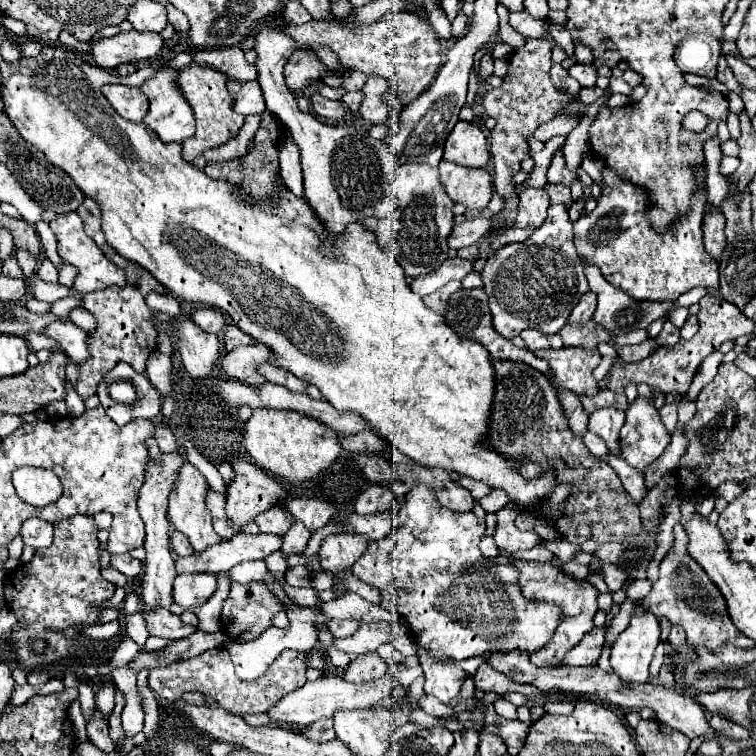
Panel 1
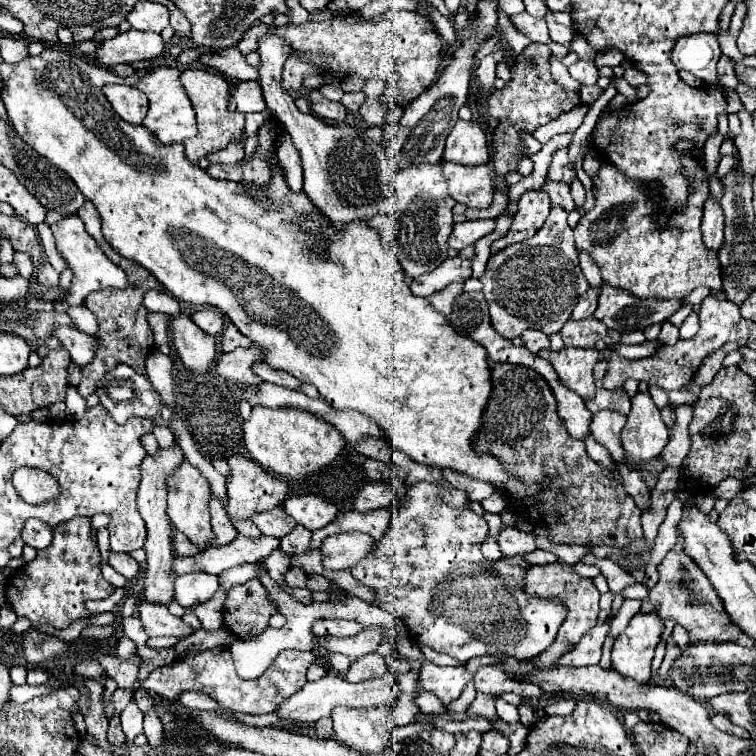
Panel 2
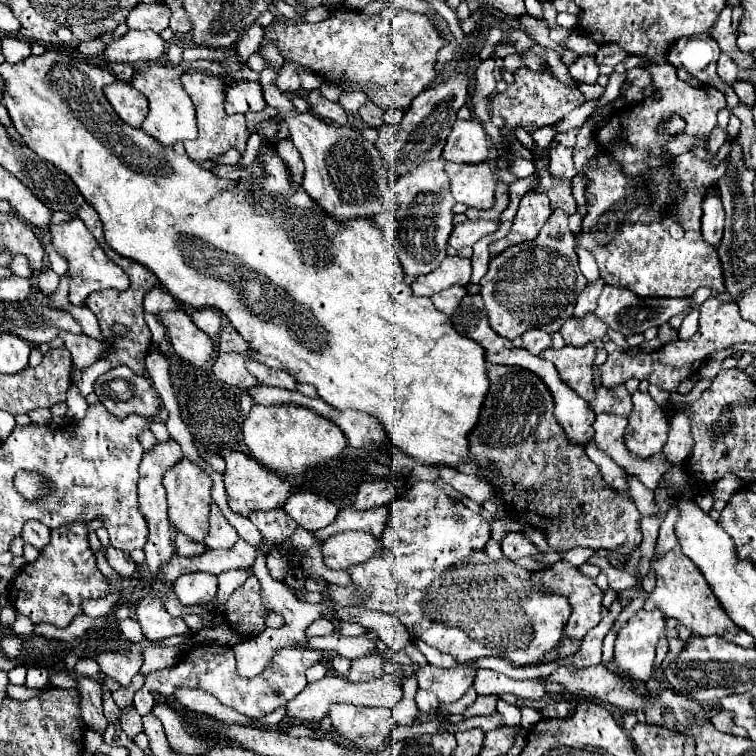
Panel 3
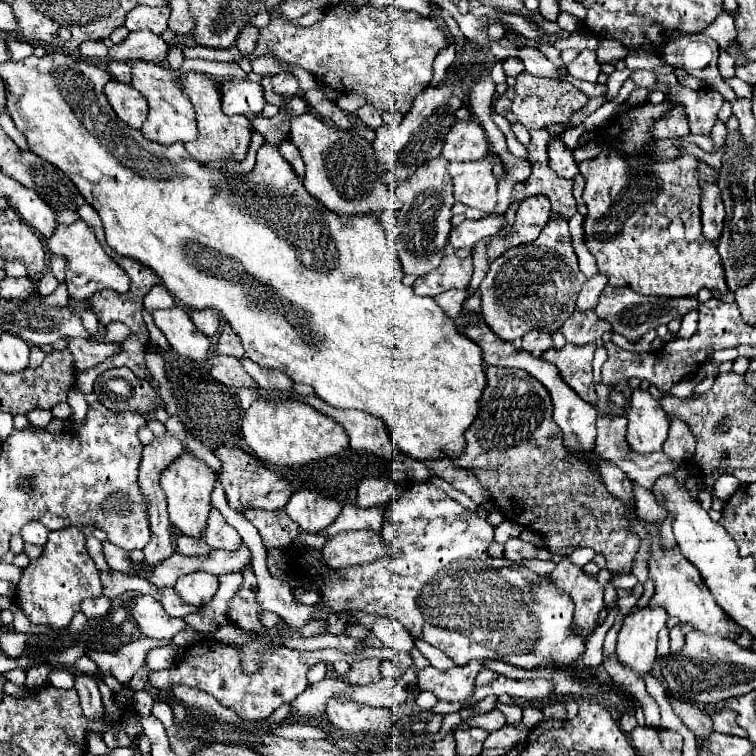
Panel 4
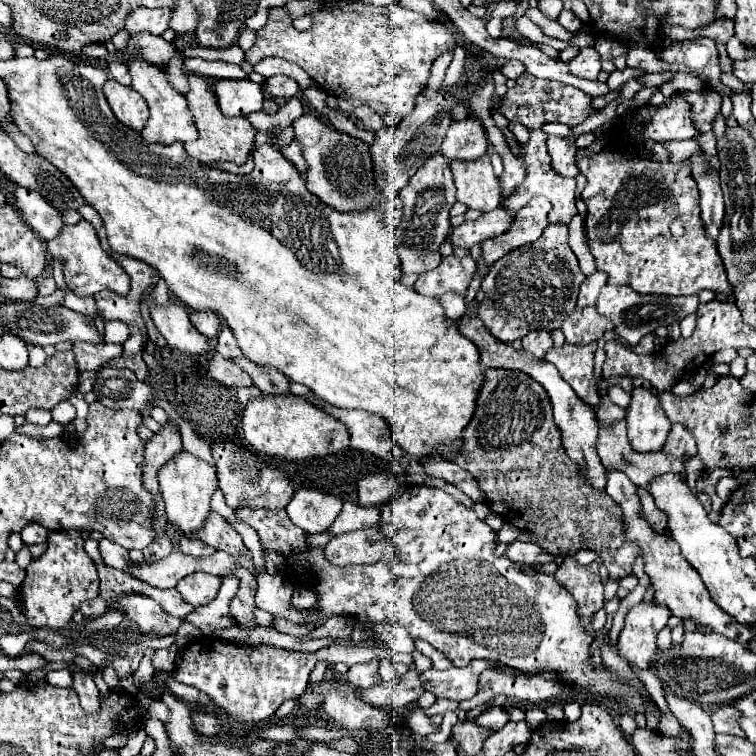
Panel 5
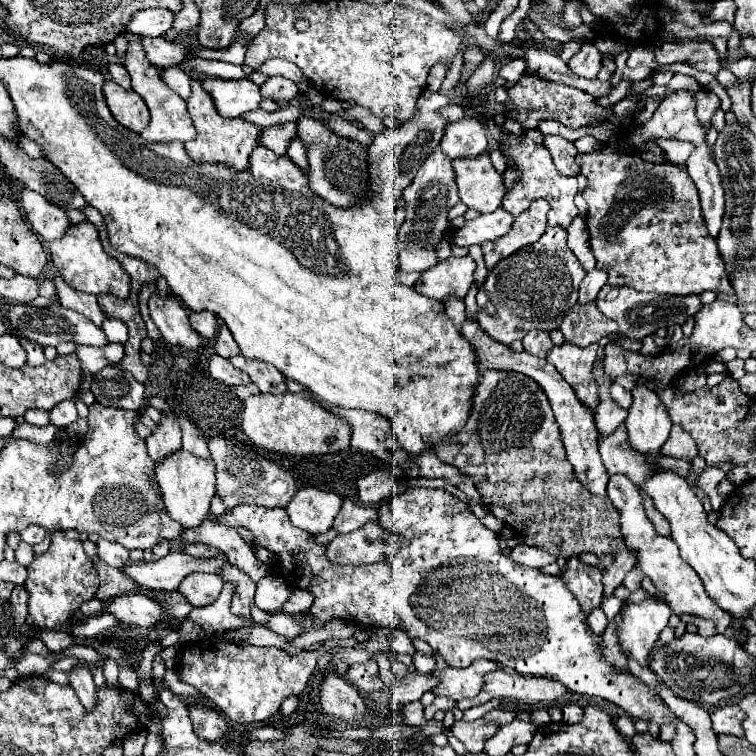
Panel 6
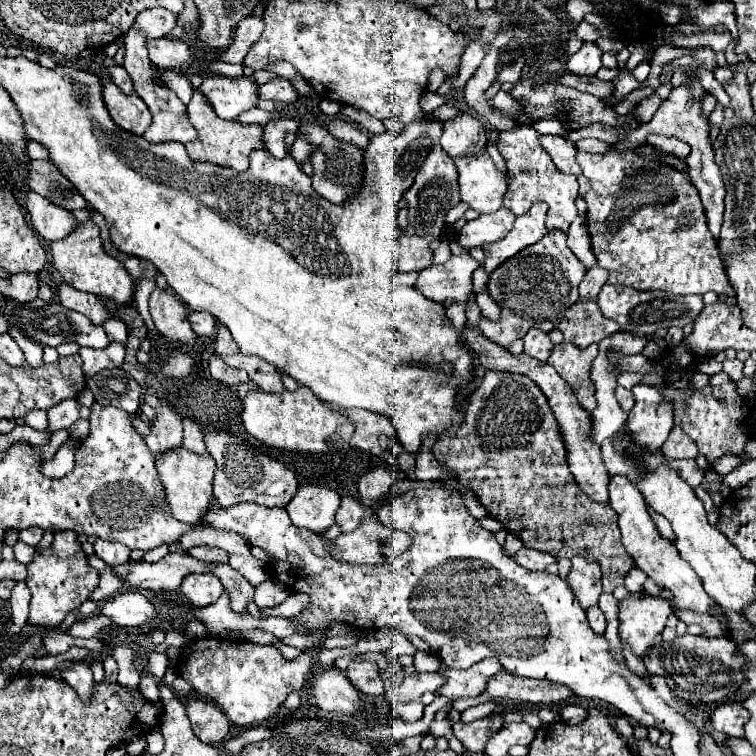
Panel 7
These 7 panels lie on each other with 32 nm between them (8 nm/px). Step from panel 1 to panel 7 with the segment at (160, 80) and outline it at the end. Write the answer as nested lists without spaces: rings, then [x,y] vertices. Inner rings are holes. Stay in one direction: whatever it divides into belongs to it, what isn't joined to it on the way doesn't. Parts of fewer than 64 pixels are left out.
[[[128,30],[122,36],[122,44],[124,44],[124,68],[130,74],[130,78],[134,80],[134,90],[136,94],[146,102],[146,106],[152,112],[152,124],[148,126],[148,130],[144,132],[144,138],[152,144],[160,144],[160,142],[192,142],[196,140],[196,128],[192,128],[188,114],[186,114],[186,106],[180,102],[180,98],[164,86],[156,84],[156,70],[152,70],[150,58],[148,58],[148,48],[146,48],[146,40],[148,36],[140,30]]]

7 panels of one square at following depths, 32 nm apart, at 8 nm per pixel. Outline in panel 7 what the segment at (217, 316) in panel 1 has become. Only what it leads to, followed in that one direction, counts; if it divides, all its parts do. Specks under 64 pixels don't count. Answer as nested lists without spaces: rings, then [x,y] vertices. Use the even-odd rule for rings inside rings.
[[[190,312],[188,320],[198,336],[212,336],[216,332],[216,318],[208,312]]]

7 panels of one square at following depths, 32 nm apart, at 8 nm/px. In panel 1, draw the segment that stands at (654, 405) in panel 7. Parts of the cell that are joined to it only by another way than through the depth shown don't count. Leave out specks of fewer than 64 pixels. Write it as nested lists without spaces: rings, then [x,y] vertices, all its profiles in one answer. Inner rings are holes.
[[[638,396],[628,412],[620,432],[622,458],[636,470],[646,470],[670,444],[670,434],[664,428],[660,414],[650,398]]]

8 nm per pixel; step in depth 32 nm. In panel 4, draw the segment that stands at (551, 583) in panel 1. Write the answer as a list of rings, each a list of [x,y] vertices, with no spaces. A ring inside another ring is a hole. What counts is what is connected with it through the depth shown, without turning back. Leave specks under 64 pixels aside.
[[[566,556],[550,574],[552,582],[572,596],[576,604],[574,622],[578,630],[588,636],[598,620],[598,612],[604,608],[604,588],[598,584],[596,576],[586,574],[580,566],[574,566]]]

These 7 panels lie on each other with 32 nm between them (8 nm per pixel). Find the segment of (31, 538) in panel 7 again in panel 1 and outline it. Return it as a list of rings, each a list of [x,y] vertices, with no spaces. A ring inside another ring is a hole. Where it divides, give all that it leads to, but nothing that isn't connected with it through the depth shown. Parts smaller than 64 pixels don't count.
[[[28,518],[20,530],[24,544],[36,550],[48,548],[48,544],[52,544],[52,534],[54,534],[54,526],[44,520],[36,520],[36,518]]]

